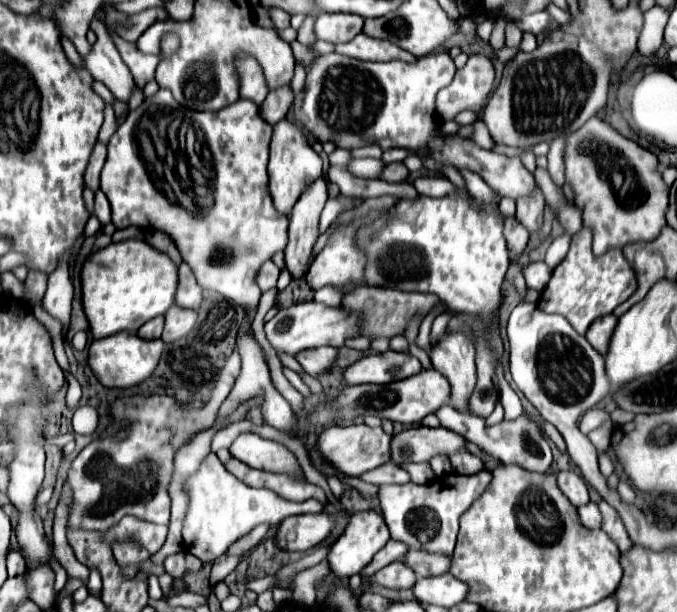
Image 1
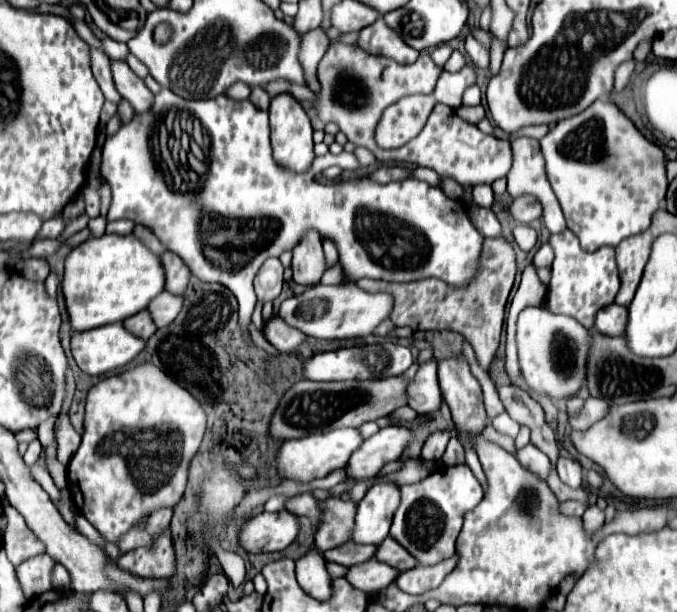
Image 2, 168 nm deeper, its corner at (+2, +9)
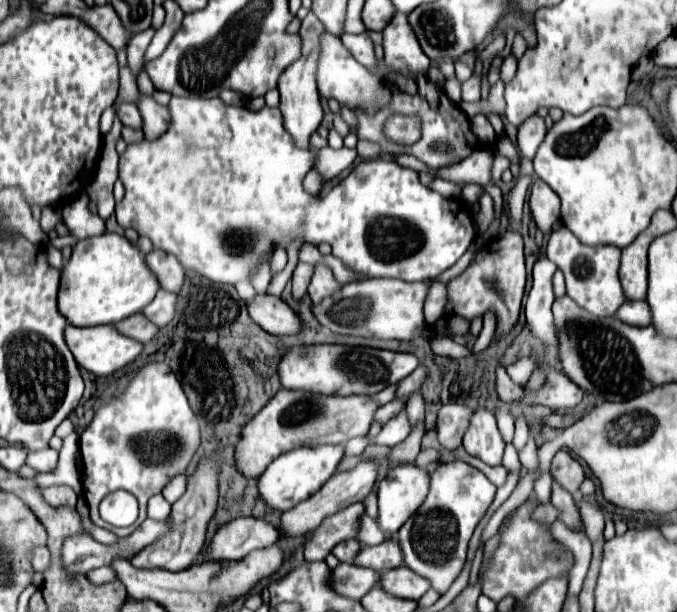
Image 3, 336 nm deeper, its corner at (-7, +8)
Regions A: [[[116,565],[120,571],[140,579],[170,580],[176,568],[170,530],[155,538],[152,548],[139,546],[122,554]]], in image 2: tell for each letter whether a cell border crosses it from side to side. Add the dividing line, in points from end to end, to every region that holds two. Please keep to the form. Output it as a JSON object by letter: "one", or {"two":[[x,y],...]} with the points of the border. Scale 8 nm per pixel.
{"A":"one"}

